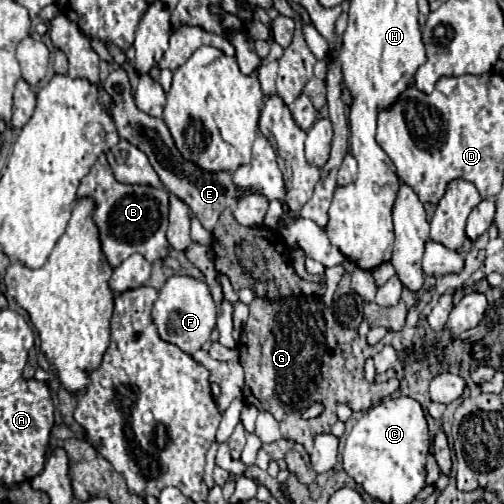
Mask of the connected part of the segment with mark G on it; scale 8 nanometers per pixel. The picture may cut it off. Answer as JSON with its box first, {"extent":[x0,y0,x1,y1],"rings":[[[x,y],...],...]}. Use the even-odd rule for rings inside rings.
{"extent":[240,296,382,452],"rings":[[[292,296],[278,302],[254,298],[250,304],[248,322],[242,328],[240,342],[240,364],[246,374],[244,382],[244,400],[254,404],[258,410],[270,412],[282,426],[282,434],[286,440],[300,442],[306,452],[312,452],[312,440],[316,434],[328,434],[336,422],[336,406],[348,404],[354,412],[368,410],[382,400],[380,392],[374,392],[374,384],[368,384],[364,378],[364,364],[370,356],[374,356],[374,348],[366,344],[364,338],[358,336],[356,330],[348,330],[334,322],[332,312],[328,312],[320,298],[302,298]],[[314,402],[322,402],[324,412],[316,418],[304,420],[302,412]]]}

